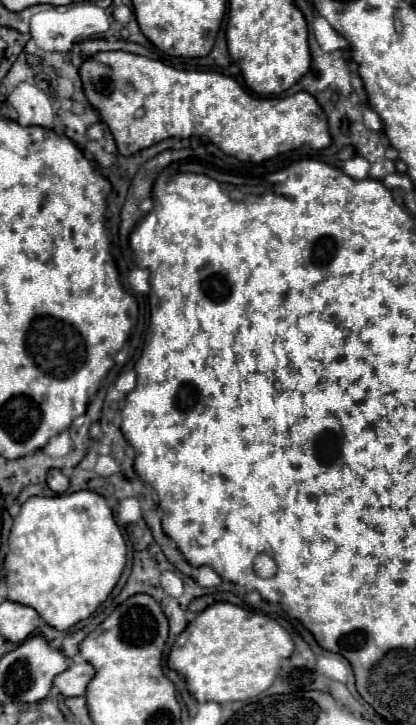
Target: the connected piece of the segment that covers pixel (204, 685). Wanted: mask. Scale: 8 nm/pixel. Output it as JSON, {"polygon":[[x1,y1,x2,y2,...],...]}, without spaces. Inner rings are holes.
{"polygon":[[217,602,179,634,169,654,169,666,185,676,197,702,247,700,273,684,281,660,289,658,293,648,293,638,277,620,229,602]]}

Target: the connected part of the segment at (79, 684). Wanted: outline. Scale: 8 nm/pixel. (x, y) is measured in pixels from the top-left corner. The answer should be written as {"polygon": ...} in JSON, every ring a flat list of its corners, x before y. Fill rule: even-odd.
{"polygon":[[73,662,63,674,55,678,55,686,63,696,83,696,93,676,95,668,89,662]]}

